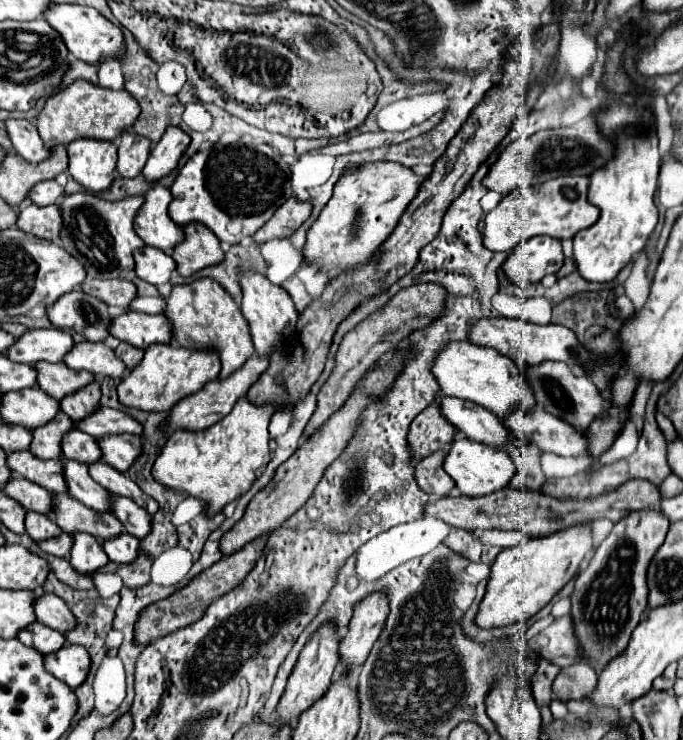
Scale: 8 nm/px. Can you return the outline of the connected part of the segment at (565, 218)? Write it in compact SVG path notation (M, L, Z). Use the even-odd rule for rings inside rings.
M557 177L541 185L513 189L501 203L485 215L485 233L483 245L489 251L503 251L511 253L517 243L531 239L535 235L549 235L553 239L573 239L577 231L591 227L597 217L599 209L587 201L589 179L587 177Z

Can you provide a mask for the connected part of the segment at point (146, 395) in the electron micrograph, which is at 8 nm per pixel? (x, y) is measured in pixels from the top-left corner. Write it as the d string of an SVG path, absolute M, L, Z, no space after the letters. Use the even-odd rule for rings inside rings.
M155 343L145 349L143 361L129 371L129 375L119 383L119 401L127 407L137 407L143 411L169 411L183 397L193 395L205 387L205 383L217 379L221 371L219 353L211 349L185 349L173 343Z

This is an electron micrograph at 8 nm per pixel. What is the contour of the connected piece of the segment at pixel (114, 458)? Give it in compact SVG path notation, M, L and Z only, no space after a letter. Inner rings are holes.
M111 435L109 439L97 439L105 451L105 463L125 473L143 455L143 443L137 435Z

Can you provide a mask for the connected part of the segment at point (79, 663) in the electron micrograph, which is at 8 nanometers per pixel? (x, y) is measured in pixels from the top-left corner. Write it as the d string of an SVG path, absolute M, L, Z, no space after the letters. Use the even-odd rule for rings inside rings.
M69 645L55 655L45 655L45 667L49 667L49 673L65 681L71 689L77 689L89 675L91 657L85 647Z

